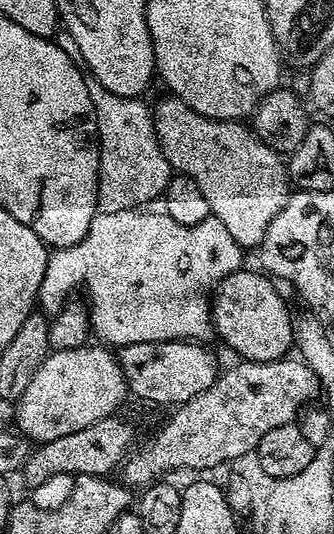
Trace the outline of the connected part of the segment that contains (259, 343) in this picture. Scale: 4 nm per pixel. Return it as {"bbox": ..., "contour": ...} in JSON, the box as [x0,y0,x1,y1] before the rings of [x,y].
{"bbox":[211,269,294,363],"contour":[[[241,269],[220,282],[211,300],[212,326],[218,339],[220,335],[241,360],[269,363],[285,358],[293,350],[294,315],[288,312],[288,303],[280,296],[277,284],[267,274],[256,271]]]}

